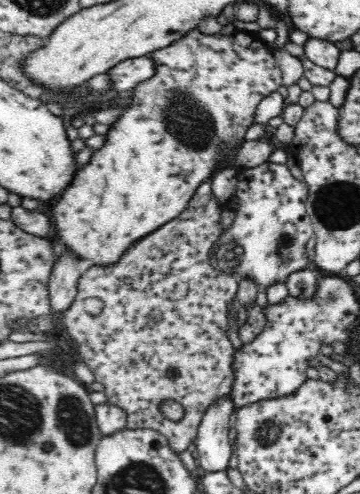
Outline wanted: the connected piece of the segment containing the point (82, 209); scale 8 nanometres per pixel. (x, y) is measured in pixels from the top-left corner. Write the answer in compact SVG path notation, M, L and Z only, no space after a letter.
M195 27L178 41L165 48L155 50L154 53L149 55L154 59L155 74L149 80L140 82L134 88L133 93L127 96L130 99L130 105L125 108L123 114L115 122L110 124L109 133L106 135L107 142L92 154L90 161L86 165L79 168L71 184L66 189L63 189L60 194L61 197L57 200L57 204L55 204L53 212L51 212L52 220L55 222L53 229L57 230L57 238L59 238L60 242L75 257L93 260L94 265L115 264L131 245L146 237L150 232L157 230L160 226L167 224L170 220L177 218L187 208L187 202L191 200L191 196L195 194L195 190L199 188L199 185L209 181L217 172L217 166L221 162L221 159L219 159L221 145L227 145L232 149L240 143L244 143L245 133L253 125L259 102L284 85L281 80L278 57L271 55L269 46L263 43L263 40L257 34L236 31L231 34L204 34L201 33L199 27Z

